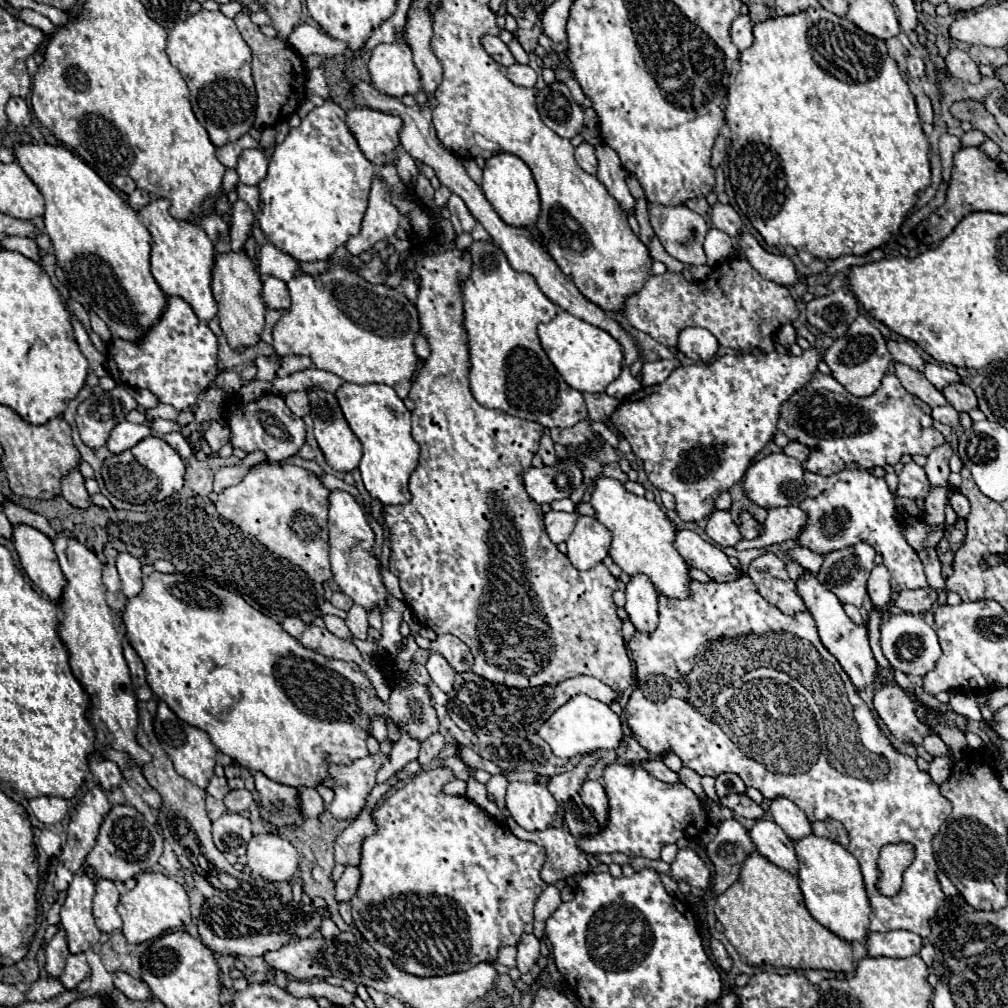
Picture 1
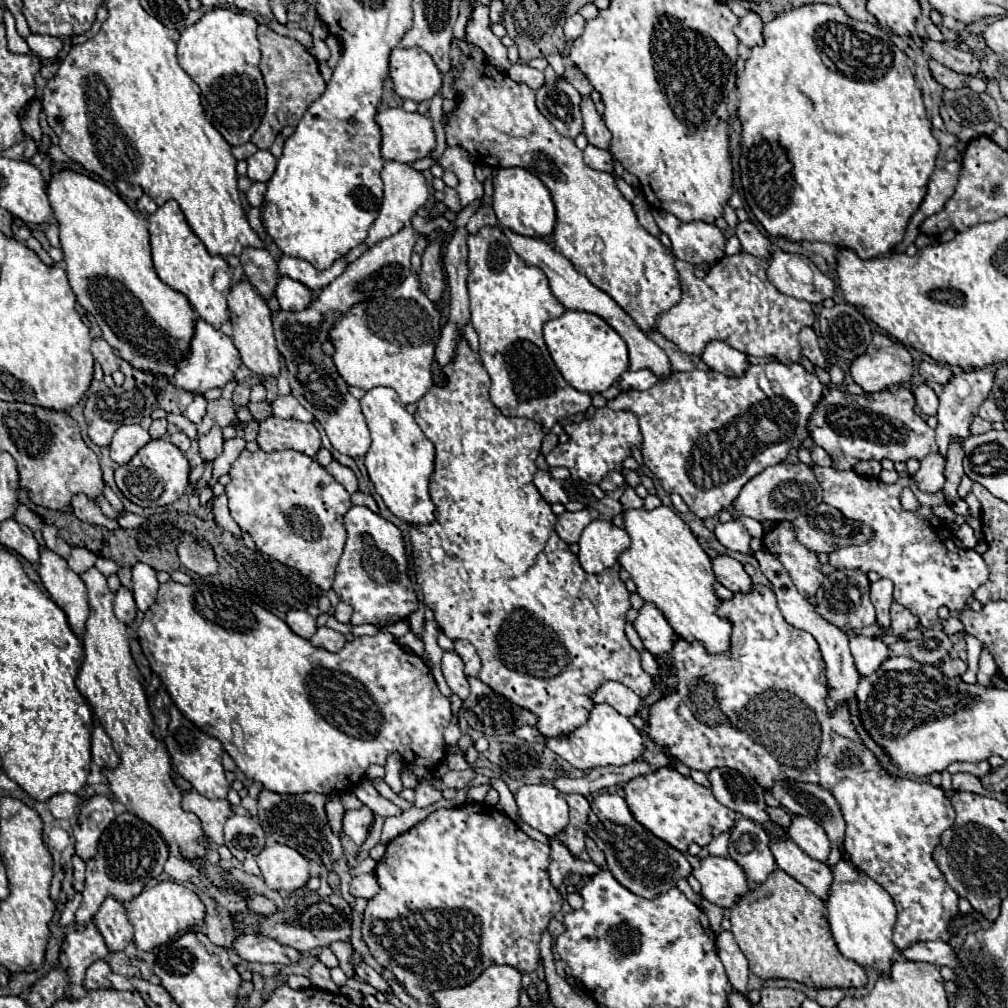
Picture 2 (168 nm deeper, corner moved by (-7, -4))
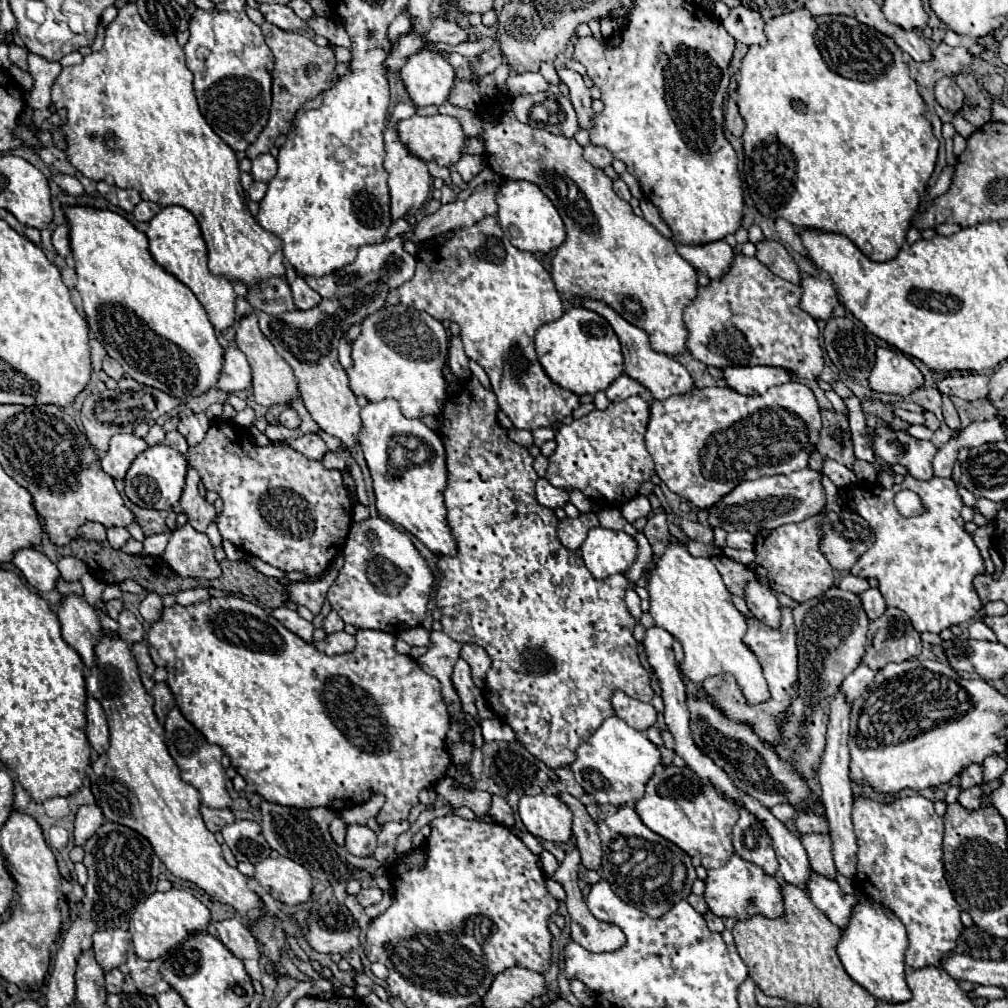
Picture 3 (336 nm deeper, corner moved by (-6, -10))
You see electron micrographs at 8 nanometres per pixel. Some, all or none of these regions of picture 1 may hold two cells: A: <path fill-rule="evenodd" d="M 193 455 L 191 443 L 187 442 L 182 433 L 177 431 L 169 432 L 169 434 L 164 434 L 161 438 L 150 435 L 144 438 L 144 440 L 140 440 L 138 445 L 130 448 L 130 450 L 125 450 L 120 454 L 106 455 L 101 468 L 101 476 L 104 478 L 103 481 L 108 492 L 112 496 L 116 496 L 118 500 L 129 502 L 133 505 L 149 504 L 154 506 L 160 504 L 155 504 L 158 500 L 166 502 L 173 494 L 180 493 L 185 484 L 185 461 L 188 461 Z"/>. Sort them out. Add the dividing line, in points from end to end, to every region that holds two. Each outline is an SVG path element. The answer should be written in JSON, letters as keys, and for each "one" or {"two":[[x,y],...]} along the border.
{"A":{"two":[[163,437],[173,449],[184,461]]}}

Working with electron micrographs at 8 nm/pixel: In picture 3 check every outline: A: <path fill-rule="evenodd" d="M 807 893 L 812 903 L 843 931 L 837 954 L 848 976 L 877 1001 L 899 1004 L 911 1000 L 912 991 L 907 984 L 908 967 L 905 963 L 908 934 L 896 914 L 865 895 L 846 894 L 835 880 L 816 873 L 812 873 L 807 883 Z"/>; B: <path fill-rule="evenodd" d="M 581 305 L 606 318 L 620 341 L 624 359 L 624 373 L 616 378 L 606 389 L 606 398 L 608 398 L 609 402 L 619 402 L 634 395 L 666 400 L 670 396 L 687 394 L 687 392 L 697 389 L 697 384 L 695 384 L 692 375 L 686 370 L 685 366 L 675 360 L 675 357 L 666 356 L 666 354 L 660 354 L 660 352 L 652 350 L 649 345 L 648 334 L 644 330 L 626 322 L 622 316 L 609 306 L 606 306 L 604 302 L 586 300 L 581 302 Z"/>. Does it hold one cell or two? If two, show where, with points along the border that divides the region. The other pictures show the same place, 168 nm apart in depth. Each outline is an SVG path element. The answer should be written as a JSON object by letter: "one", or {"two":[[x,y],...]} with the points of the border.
{"A":{"two":[[861,895],[850,913],[846,927],[842,930]]},"B":{"two":[[624,373],[641,383],[648,390],[650,396]]}}

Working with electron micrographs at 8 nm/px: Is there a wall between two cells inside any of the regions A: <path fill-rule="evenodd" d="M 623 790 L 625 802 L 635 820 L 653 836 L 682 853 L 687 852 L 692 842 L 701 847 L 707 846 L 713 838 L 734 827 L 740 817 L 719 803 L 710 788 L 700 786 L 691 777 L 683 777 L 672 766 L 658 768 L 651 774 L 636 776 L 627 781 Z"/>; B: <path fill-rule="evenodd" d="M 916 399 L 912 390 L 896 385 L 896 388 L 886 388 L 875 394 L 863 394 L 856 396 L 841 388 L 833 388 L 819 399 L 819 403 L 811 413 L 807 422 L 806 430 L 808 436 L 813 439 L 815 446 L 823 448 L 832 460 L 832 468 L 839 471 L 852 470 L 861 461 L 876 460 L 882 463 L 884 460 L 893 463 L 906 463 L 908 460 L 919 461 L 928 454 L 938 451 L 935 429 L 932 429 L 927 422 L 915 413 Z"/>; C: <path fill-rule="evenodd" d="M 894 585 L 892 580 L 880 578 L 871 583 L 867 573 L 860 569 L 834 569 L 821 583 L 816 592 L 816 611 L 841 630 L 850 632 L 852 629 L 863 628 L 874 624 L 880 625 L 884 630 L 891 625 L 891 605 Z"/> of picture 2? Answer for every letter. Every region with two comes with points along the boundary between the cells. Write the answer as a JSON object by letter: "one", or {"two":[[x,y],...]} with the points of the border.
{"A":"one","B":"one","C":{"two":[[872,583],[869,587],[869,596],[875,610],[876,621]]}}

